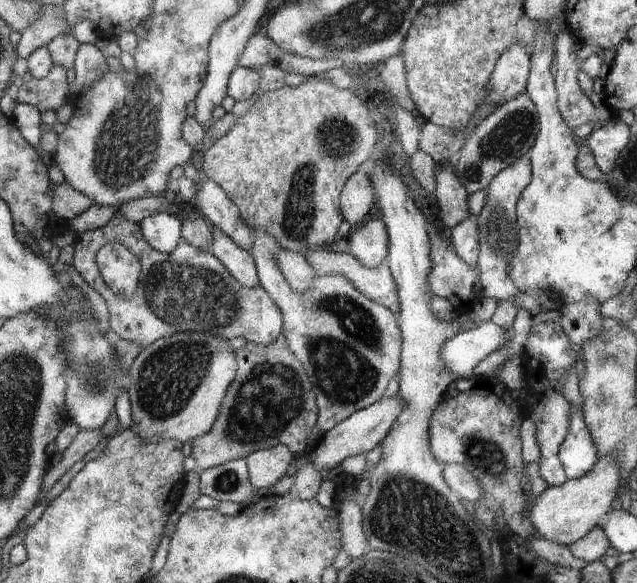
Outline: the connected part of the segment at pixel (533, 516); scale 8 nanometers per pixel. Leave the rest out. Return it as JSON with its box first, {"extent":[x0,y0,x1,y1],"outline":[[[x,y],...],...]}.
{"extent":[527,457,619,546],"outline":[[[597,457],[589,473],[581,475],[581,478],[566,479],[565,483],[557,487],[547,486],[539,495],[532,496],[527,504],[527,519],[543,539],[549,543],[567,546],[581,539],[592,527],[599,525],[604,514],[611,509],[619,488],[615,461],[611,457]]]}

